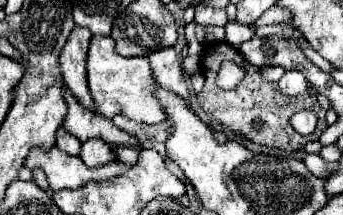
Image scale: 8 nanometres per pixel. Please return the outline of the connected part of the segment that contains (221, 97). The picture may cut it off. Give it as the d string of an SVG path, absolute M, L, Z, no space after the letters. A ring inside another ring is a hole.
M225 42L209 44L205 48L205 54L203 54L203 74L205 74L205 86L203 86L201 94L197 96L201 108L205 112L209 112L213 120L217 120L219 124L227 126L229 130L233 130L237 134L243 134L251 142L257 142L257 144L263 144L263 146L269 146L269 148L283 148L283 150L291 152L291 150L301 150L311 140L319 140L321 132L327 128L325 108L317 102L315 96L285 96L285 94L281 94L277 84L263 80L259 76L259 72L257 72L257 66L249 64L241 56L239 50L235 50L233 46L229 46ZM225 60L231 60L231 62L239 64L245 70L245 76L243 76L241 84L235 86L233 90L223 90L223 88L219 88L215 84L215 76L217 76L219 68L221 68L221 64ZM299 110L311 110L311 112L317 114L319 122L317 122L315 132L303 136L297 130L293 130L293 126L289 124L289 118L295 112L299 112Z

